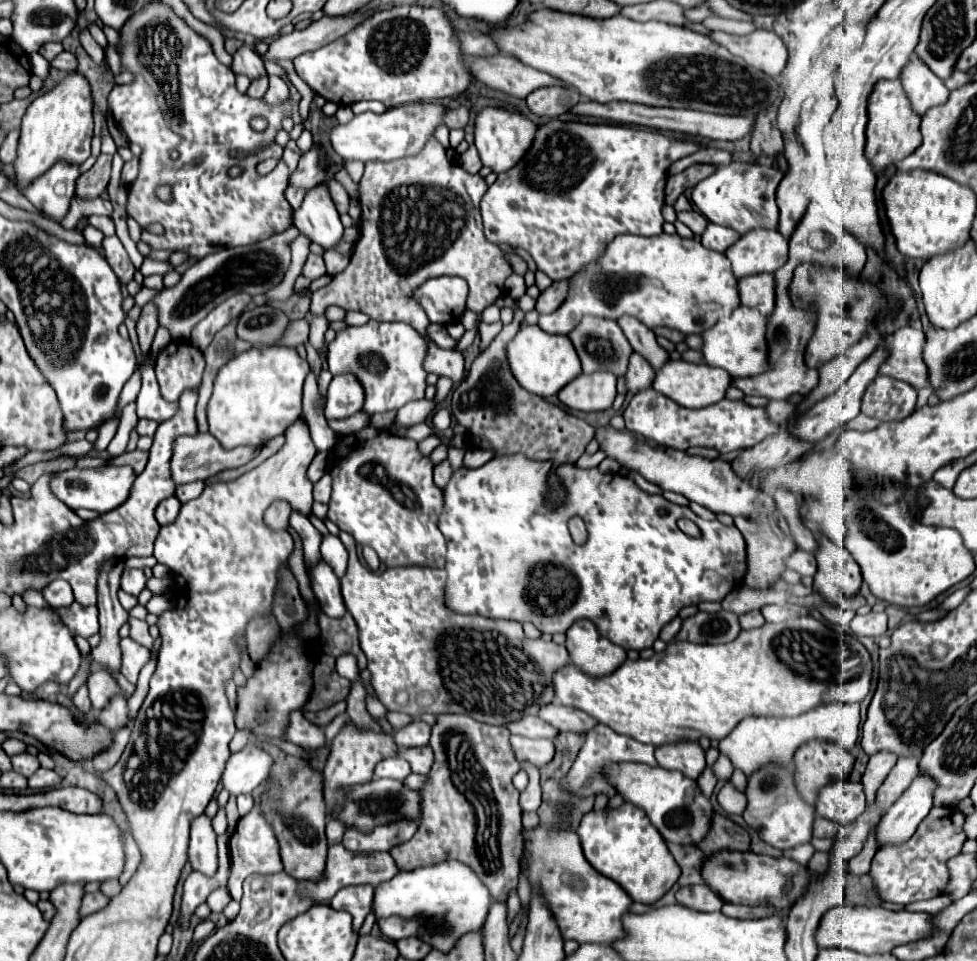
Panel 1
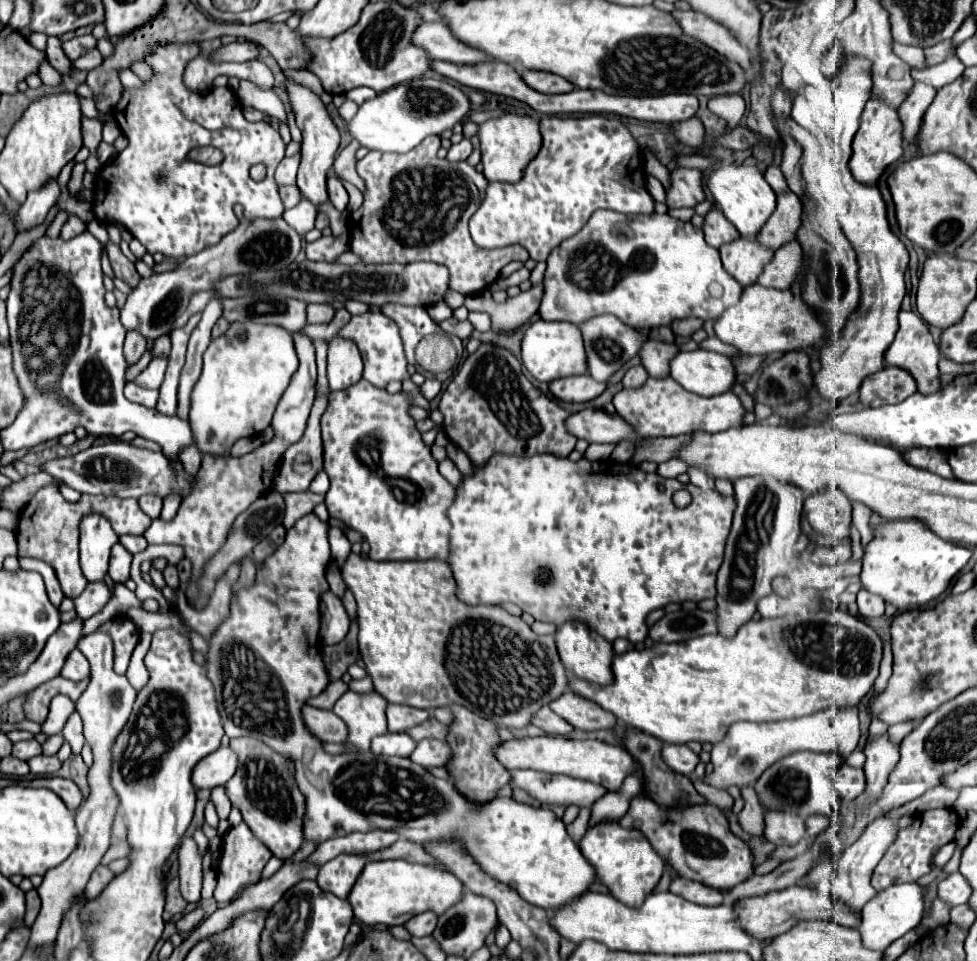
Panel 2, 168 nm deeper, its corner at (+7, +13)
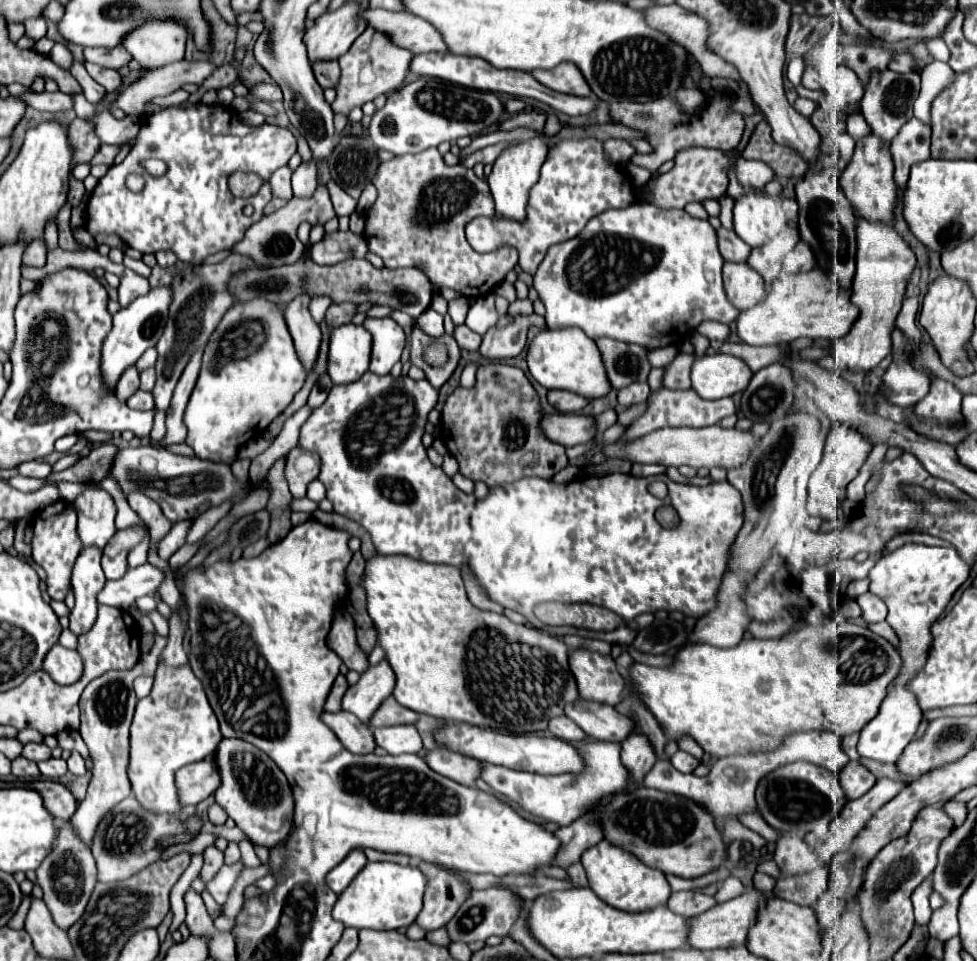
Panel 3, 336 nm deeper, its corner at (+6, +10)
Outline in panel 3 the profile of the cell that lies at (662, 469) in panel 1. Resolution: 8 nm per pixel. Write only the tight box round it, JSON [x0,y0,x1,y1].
[540,413,596,447]

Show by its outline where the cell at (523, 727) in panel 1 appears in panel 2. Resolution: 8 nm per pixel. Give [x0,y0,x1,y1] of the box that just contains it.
[531,706,573,736]

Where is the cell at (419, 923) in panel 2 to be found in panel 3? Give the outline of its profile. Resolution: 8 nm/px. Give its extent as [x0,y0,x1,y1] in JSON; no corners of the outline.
[416,861,472,931]

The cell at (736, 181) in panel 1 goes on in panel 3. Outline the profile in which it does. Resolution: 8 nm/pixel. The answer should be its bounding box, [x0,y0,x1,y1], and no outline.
[734,191,784,247]

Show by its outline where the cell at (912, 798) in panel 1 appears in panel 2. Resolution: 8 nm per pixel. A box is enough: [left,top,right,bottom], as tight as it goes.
[833,812,899,912]

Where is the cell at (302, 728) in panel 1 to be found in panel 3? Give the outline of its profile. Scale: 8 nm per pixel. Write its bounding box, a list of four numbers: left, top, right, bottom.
[322,711,376,753]

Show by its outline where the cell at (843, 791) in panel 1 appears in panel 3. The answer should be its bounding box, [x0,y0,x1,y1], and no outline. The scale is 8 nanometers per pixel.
[840,761,876,799]

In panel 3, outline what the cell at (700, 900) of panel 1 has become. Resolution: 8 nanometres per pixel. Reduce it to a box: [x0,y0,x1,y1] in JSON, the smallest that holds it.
[668,891,716,917]

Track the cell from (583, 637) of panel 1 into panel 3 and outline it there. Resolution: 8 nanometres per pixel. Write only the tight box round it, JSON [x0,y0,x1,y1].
[570,649,626,707]

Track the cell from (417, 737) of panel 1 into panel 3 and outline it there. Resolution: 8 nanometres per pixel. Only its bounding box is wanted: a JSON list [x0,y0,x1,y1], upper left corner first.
[372,697,418,727]

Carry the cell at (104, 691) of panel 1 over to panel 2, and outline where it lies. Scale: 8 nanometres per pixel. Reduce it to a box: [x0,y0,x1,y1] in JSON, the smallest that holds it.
[61,648,89,682]

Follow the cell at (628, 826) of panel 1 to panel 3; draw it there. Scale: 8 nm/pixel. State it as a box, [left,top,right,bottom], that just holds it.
[582,841,672,913]

